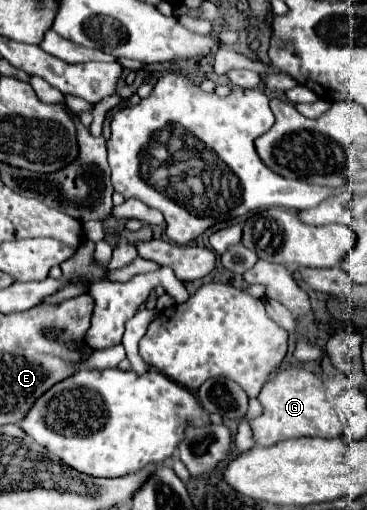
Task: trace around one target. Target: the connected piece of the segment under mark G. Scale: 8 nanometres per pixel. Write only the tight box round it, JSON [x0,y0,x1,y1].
[249,368,343,446]

